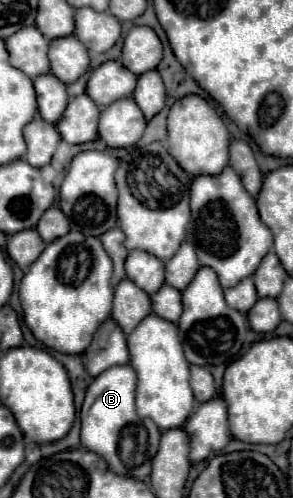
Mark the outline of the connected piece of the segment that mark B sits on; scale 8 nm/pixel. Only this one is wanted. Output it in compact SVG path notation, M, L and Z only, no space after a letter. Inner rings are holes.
M119 365L107 369L103 375L95 377L89 385L85 403L81 409L81 445L87 451L95 451L107 461L111 471L123 477L147 479L151 473L151 461L159 449L161 431L143 419L135 411L135 389L137 375L131 365Z

